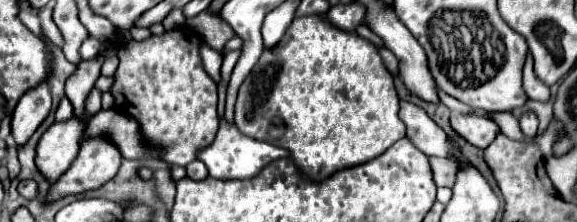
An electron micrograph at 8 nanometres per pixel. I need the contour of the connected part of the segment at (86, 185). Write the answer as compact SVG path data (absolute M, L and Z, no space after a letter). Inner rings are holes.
M86 138L80 144L80 154L66 174L56 180L46 196L46 204L54 204L64 196L76 196L82 192L104 186L120 168L120 152L106 138Z

